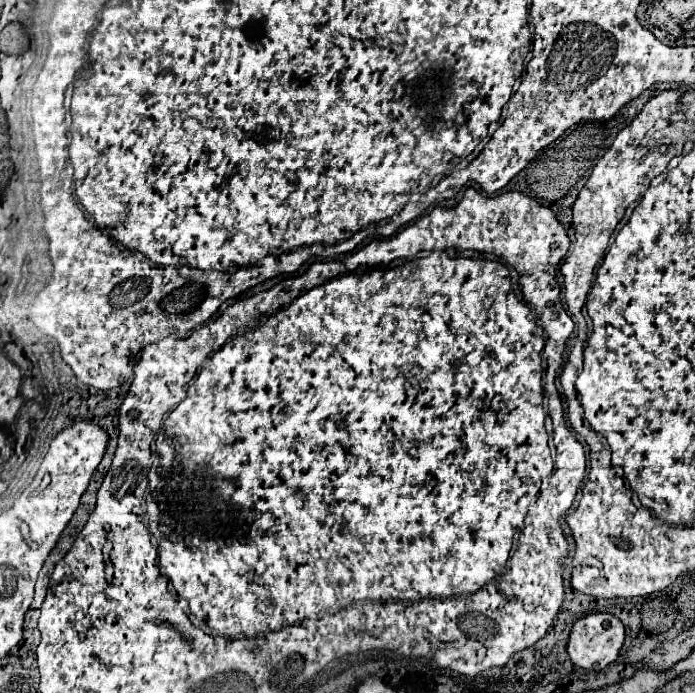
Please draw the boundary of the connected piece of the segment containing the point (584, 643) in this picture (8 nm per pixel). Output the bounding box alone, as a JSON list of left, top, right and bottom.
[570,614,624,670]

